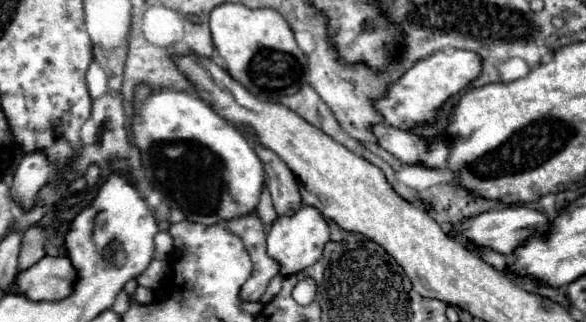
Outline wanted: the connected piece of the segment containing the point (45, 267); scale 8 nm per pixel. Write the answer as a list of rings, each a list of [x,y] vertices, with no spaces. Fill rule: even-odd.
[[[43,256],[35,266],[17,274],[17,288],[29,300],[63,300],[73,292],[77,272],[67,256]]]

